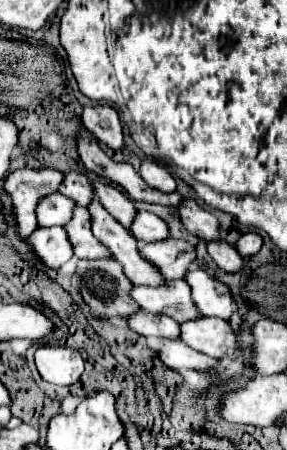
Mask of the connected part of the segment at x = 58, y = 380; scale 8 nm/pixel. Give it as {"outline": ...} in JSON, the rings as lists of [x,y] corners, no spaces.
{"outline":[[[60,345],[38,347],[34,355],[34,363],[44,381],[62,387],[76,383],[84,371],[84,359],[80,351]]]}

